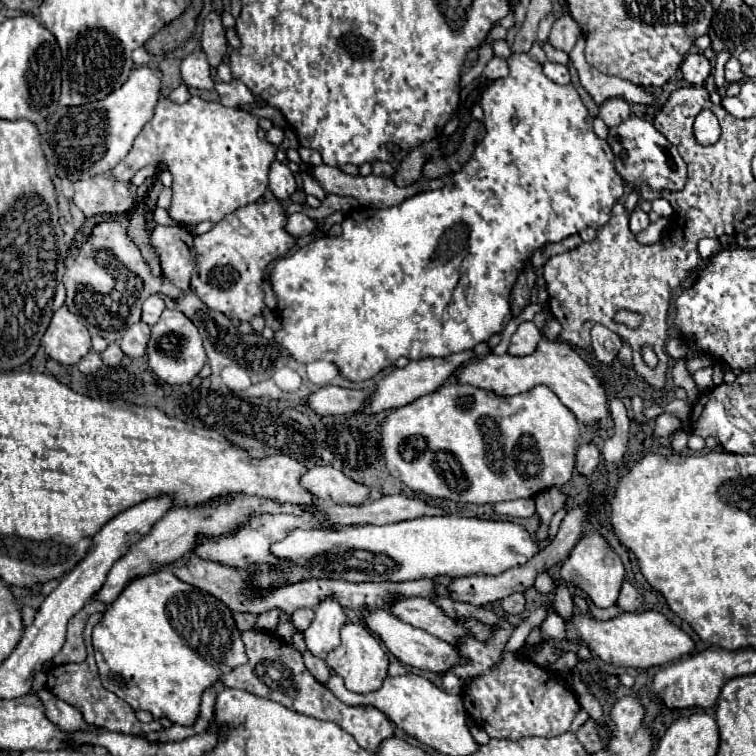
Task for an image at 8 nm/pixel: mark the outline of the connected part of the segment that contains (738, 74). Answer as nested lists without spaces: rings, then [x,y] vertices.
[[[731,57],[725,65],[725,79],[727,79],[727,83],[739,83],[743,79],[741,63],[735,57]]]

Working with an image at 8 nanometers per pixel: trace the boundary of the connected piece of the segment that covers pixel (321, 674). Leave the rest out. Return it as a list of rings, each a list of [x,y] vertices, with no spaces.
[[[313,657],[313,665],[307,665],[307,669],[319,683],[325,683],[327,677],[329,677],[329,669],[327,669],[325,661],[319,659],[319,657]]]

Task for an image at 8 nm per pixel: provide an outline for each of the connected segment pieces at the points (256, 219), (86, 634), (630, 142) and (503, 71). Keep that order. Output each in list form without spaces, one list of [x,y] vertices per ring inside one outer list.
[[[273,199],[241,207],[215,223],[209,233],[195,235],[193,245],[197,251],[197,265],[191,287],[199,299],[213,311],[221,311],[237,323],[263,315],[263,281],[267,265],[295,247],[295,237],[285,229],[285,225],[287,213],[283,205]]]
[[[95,613],[89,617],[85,625],[83,632],[83,639],[87,650],[86,660],[81,663],[69,663],[65,665],[58,665],[55,668],[51,668],[47,673],[47,689],[61,701],[77,707],[83,715],[83,719],[89,723],[89,725],[95,725],[95,727],[103,727],[103,729],[109,729],[109,731],[119,731],[119,733],[145,733],[145,731],[159,731],[161,725],[159,721],[151,721],[151,723],[141,723],[137,717],[135,717],[135,711],[123,701],[119,699],[115,693],[107,691],[99,679],[97,679],[97,667],[95,667],[95,659],[93,659],[93,649],[91,649],[91,629],[99,623],[103,615],[101,613]]]
[[[631,115],[621,125],[609,129],[607,143],[615,151],[617,157],[617,171],[619,175],[631,183],[635,189],[641,187],[641,183],[651,185],[655,191],[667,189],[667,191],[679,191],[683,189],[687,181],[687,167],[681,159],[677,147],[673,147],[665,135],[661,135],[649,121]]]
[[[493,57],[487,65],[485,65],[485,69],[483,69],[483,77],[487,79],[487,81],[495,81],[495,79],[499,79],[499,77],[507,77],[507,63],[505,63],[505,59],[499,59],[499,57]]]

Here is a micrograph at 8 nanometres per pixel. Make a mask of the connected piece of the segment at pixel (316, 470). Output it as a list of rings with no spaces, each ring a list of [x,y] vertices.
[[[313,467],[301,477],[301,487],[323,501],[339,505],[359,505],[369,499],[369,487],[347,479],[343,471],[333,467]]]

